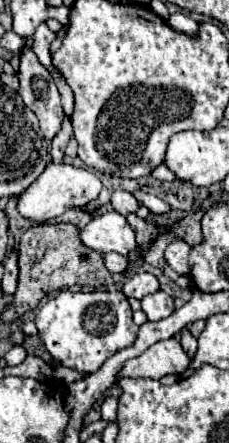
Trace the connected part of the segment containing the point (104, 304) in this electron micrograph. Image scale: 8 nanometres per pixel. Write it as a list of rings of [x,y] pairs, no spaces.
[[[62,290],[40,306],[36,326],[52,358],[66,368],[78,370],[80,374],[96,372],[112,354],[132,346],[138,332],[138,326],[132,322],[128,298],[118,290],[112,292]]]

